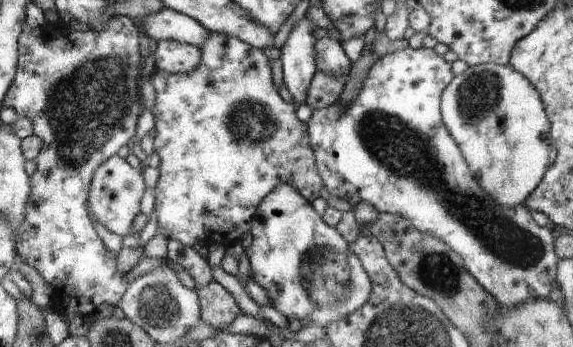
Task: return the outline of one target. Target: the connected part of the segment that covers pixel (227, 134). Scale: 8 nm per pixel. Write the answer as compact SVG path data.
M223 33L210 34L210 39L199 47L202 57L200 57L200 65L190 71L190 73L175 73L168 74L164 71L154 70L150 77L150 82L156 90L156 100L154 105L154 115L156 136L154 137L154 153L160 157L160 176L156 187L154 188L155 206L157 214L157 233L162 233L168 240L179 241L186 247L193 247L195 243L204 241L207 246L210 246L216 240L222 243L227 248L233 246L240 240L244 233L251 231L251 221L257 214L258 205L270 193L274 191L278 185L288 183L292 185L292 179L308 179L310 184L305 189L300 189L300 195L312 203L314 199L320 197L320 191L324 187L320 174L318 173L314 151L309 144L307 122L301 121L296 116L297 105L286 102L285 96L280 96L277 87L272 82L272 72L270 69L270 60L261 49L250 47L248 43L242 43L240 39L228 37Z

